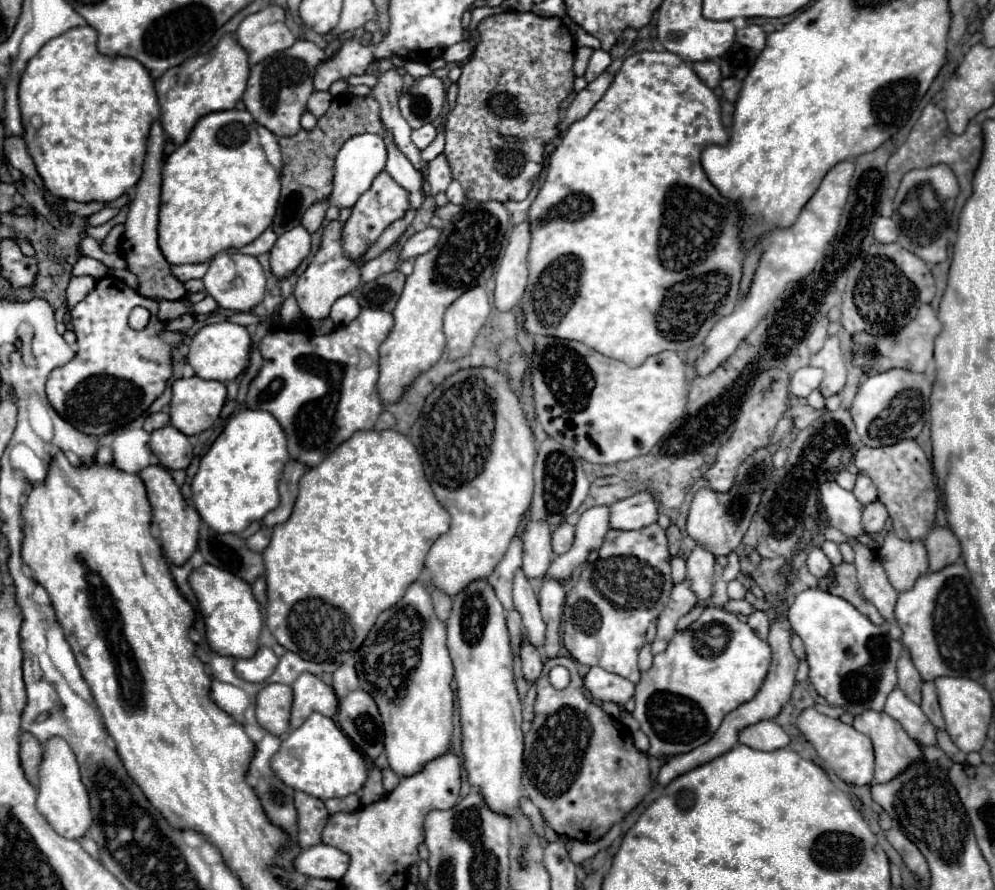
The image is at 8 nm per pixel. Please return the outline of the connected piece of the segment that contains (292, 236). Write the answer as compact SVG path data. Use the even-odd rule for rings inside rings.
M297 225L295 229L283 233L271 249L271 273L277 279L285 279L295 273L301 261L311 251L311 235Z

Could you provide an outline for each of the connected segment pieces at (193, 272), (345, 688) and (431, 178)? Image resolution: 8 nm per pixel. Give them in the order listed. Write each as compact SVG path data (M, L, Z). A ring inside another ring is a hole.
M199 263L199 265L173 265L171 271L173 271L173 275L181 283L185 283L189 279L201 279L205 275L205 271L207 271L207 263Z
M349 663L339 665L337 671L333 673L333 689L335 689L337 697L343 699L345 695L355 691L357 687L359 687L359 679L357 679L357 673L355 673L353 665L349 665Z
M443 153L437 155L433 161L429 161L427 181L432 196L445 192L447 185L451 183L451 169L449 169L449 163Z

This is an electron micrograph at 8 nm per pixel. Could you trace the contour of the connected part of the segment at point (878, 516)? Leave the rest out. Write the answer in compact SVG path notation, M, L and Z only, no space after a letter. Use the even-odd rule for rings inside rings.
M873 501L865 507L863 511L863 527L865 527L865 533L877 533L885 527L885 521L887 521L887 509L885 505L881 505L881 501Z

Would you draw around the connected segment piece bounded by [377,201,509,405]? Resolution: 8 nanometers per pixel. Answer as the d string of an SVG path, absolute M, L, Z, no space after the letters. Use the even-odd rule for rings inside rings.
M465 201L461 213L445 223L439 243L429 253L415 259L413 273L407 277L403 293L393 309L393 329L379 347L377 393L383 405L397 403L401 393L405 393L423 371L439 361L445 349L443 313L461 293L485 285L493 275L507 225L509 213L503 203Z

